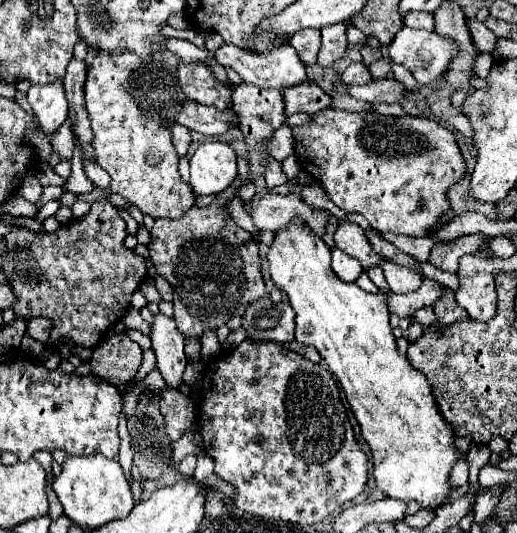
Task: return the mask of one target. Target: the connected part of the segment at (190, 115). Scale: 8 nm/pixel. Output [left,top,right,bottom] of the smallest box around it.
[175,99,237,135]

